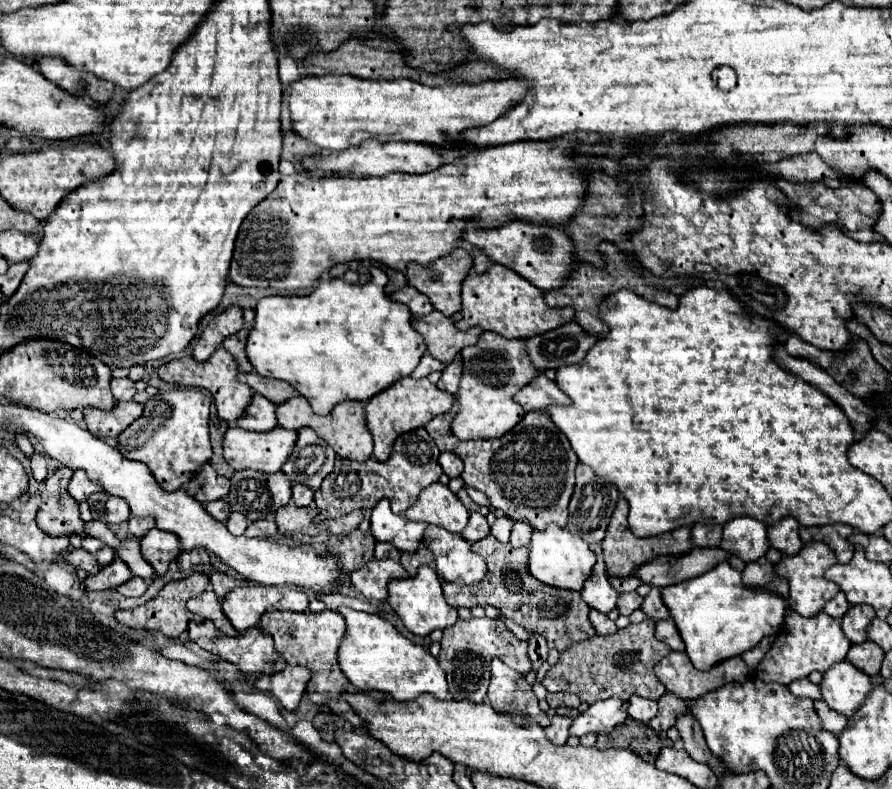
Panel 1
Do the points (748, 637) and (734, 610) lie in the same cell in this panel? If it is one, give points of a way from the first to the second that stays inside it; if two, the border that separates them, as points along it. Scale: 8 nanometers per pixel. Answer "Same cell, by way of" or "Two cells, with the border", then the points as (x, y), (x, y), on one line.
Same cell, by way of (734, 624)

